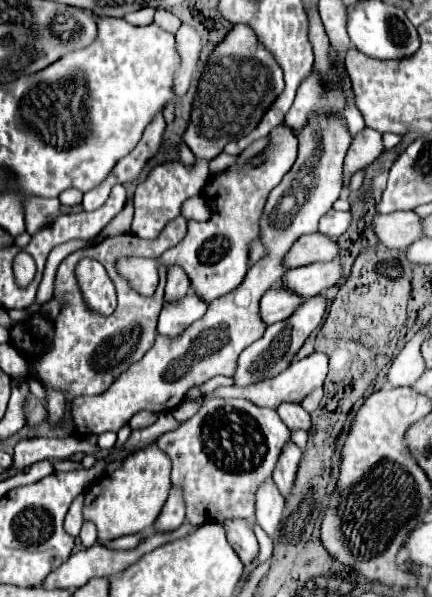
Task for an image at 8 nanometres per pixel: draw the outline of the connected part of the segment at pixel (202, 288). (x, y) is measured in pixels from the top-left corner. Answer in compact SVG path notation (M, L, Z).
M284 123L272 129L270 133L270 147L252 157L244 167L238 171L222 171L210 175L202 197L208 203L212 215L208 221L188 221L186 237L172 249L164 251L160 257L162 265L180 265L186 269L192 289L210 303L212 299L226 295L228 291L236 289L246 271L248 271L248 253L250 243L260 239L260 215L268 193L282 181L282 177L290 171L296 161L298 139Z

